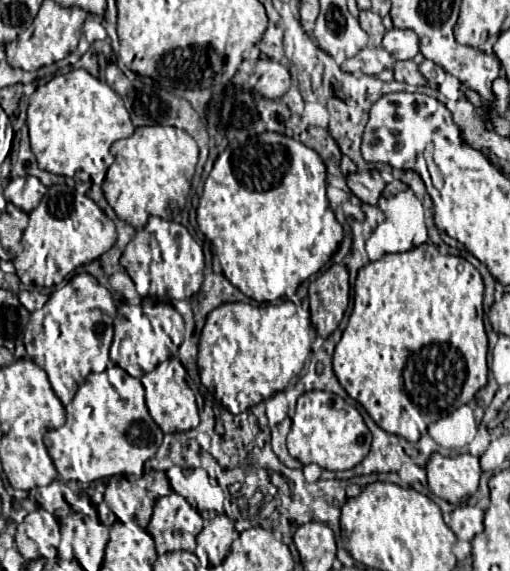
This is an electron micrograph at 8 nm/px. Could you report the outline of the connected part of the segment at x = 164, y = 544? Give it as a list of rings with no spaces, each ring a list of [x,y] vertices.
[[[171,492],[157,500],[147,528],[155,540],[157,554],[173,550],[195,552],[195,538],[203,528],[203,518],[183,496]]]

